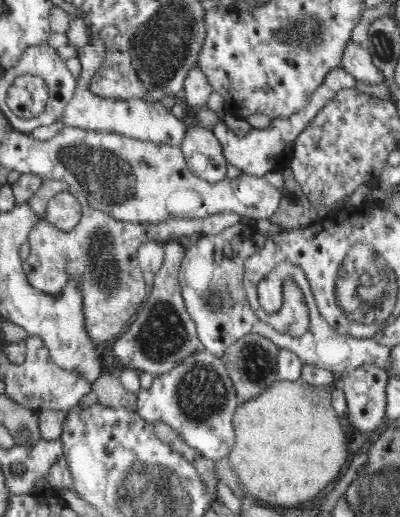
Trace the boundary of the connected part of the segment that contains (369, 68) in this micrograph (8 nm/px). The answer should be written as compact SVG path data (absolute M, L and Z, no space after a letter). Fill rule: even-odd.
M352 39L345 46L341 64L342 68L357 80L371 84L384 82L381 70L378 70L378 67L372 62L371 54L362 44Z

